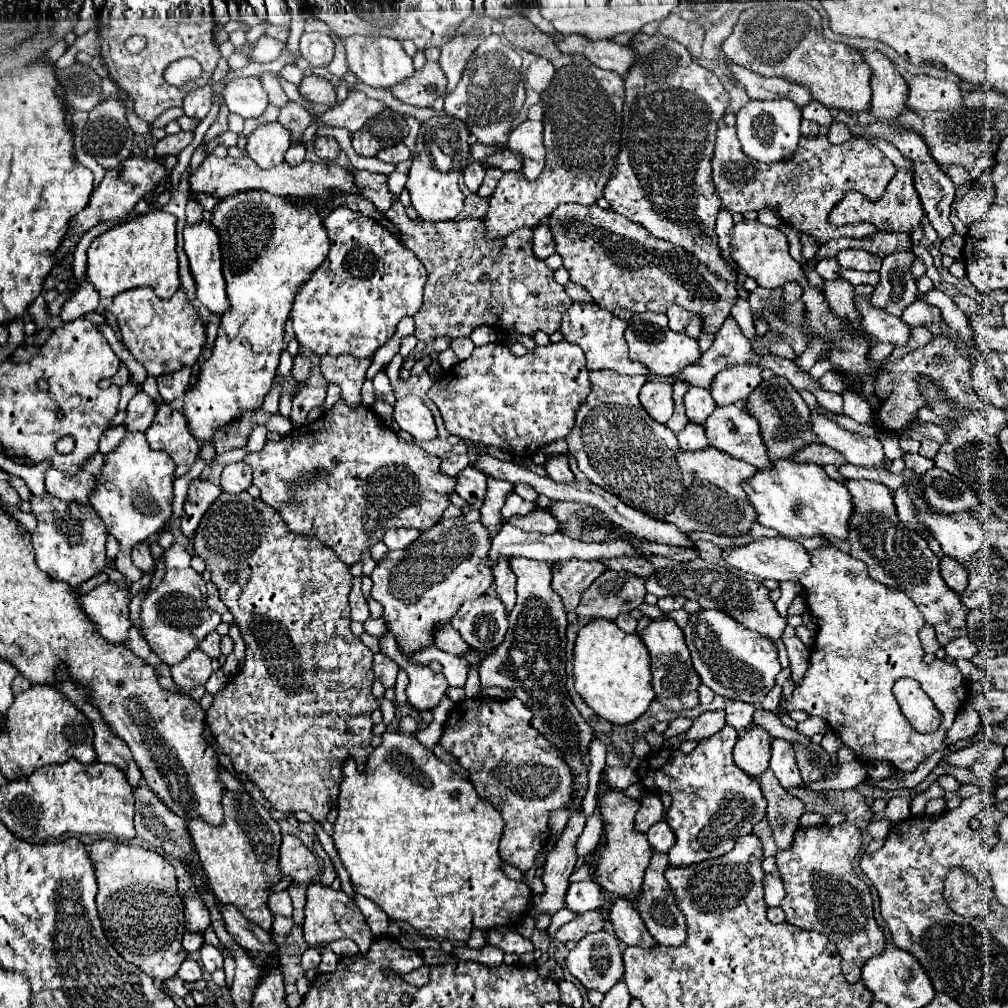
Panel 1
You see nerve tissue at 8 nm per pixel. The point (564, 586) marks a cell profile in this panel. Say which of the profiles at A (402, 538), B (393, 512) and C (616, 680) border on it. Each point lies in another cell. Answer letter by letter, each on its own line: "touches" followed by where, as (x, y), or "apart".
A: apart
B: apart
C: apart

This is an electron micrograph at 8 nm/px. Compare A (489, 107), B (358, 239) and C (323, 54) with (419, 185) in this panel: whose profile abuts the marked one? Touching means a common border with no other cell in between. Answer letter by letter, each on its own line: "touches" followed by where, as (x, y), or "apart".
A: touches (462, 122)
B: apart
C: apart

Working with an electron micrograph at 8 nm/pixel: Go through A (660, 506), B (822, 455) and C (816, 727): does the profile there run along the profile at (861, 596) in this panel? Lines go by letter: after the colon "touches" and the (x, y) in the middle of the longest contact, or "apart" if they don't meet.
A: apart
B: apart
C: touches (822, 718)

